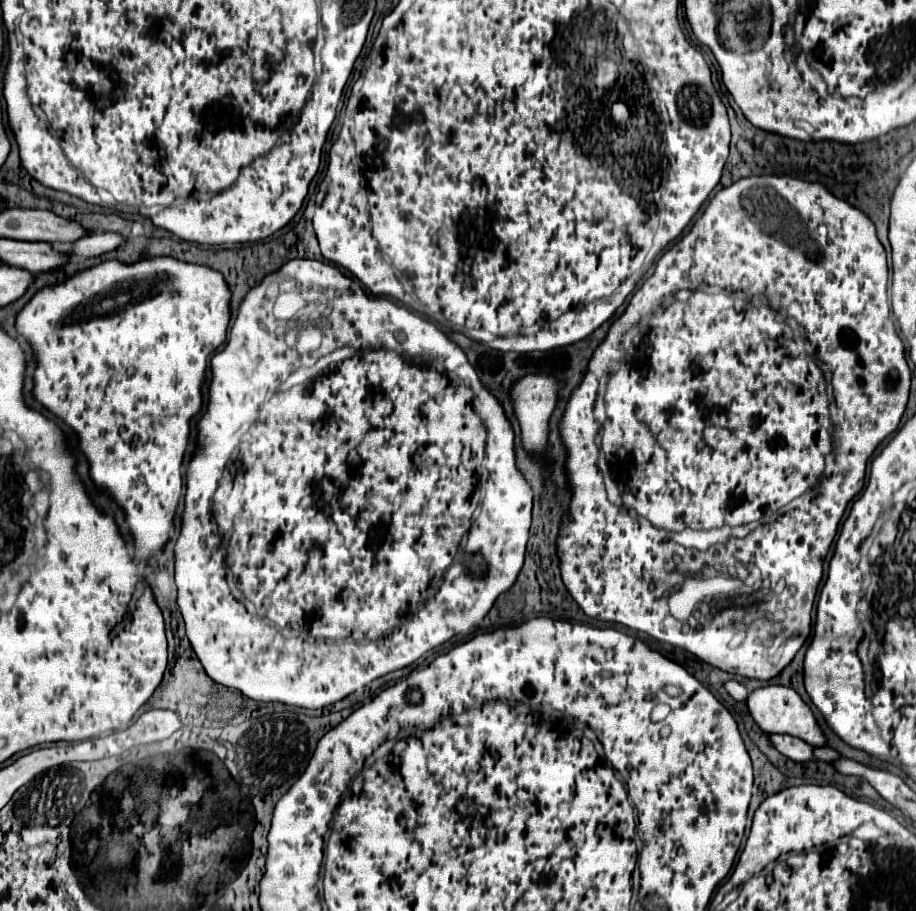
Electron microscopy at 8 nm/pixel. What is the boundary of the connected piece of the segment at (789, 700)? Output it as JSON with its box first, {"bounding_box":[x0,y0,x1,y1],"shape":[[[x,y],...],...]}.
{"bounding_box":[746,685,826,745],"shape":[[[784,685],[758,687],[758,689],[754,689],[748,695],[746,705],[748,705],[748,711],[750,711],[752,719],[756,721],[756,725],[764,733],[788,733],[788,735],[800,737],[802,741],[806,741],[810,745],[826,745],[824,733],[818,727],[812,711],[810,711],[810,707],[802,701],[802,697],[792,687],[784,687]]]}

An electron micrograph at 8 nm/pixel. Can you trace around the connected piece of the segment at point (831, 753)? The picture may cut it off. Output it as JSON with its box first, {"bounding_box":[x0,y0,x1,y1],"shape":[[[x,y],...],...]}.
{"bounding_box":[814,747,840,763],"shape":[[[816,747],[814,749],[814,759],[818,759],[818,761],[826,761],[826,763],[832,763],[832,761],[836,761],[840,755],[834,751],[834,749],[830,749],[830,747]]]}

